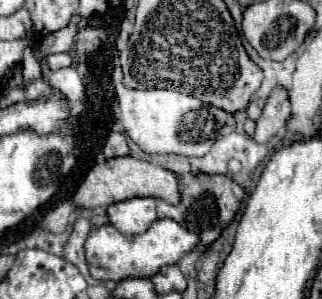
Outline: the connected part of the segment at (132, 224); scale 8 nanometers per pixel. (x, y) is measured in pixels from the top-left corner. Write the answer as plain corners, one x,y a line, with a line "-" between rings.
136,197
128,201
114,203
106,209
110,225
114,225
124,235
144,233
156,219
156,199

